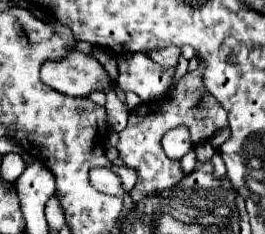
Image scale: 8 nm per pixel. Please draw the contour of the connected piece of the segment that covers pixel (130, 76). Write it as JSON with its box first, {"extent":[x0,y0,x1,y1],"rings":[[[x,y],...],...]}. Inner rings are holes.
{"extent":[117,53,175,101],"rings":[[[127,53],[125,57],[117,57],[117,69],[117,87],[137,93],[143,101],[163,99],[175,75],[175,67],[161,67],[145,53]]]}

